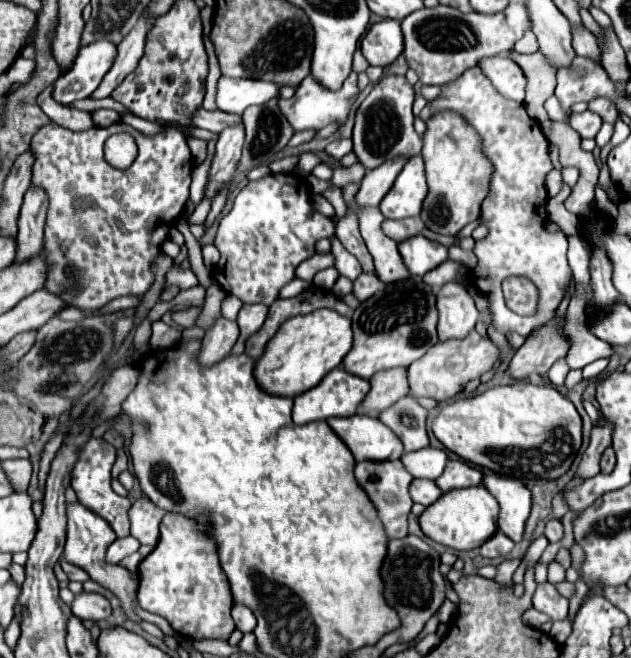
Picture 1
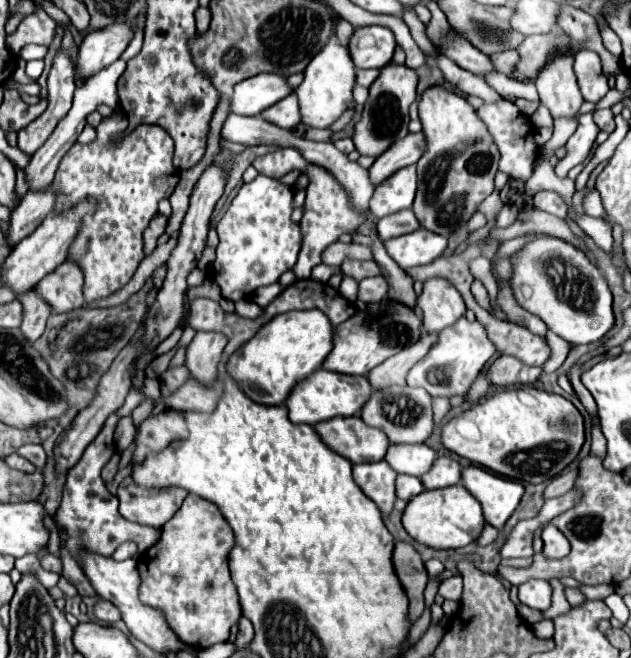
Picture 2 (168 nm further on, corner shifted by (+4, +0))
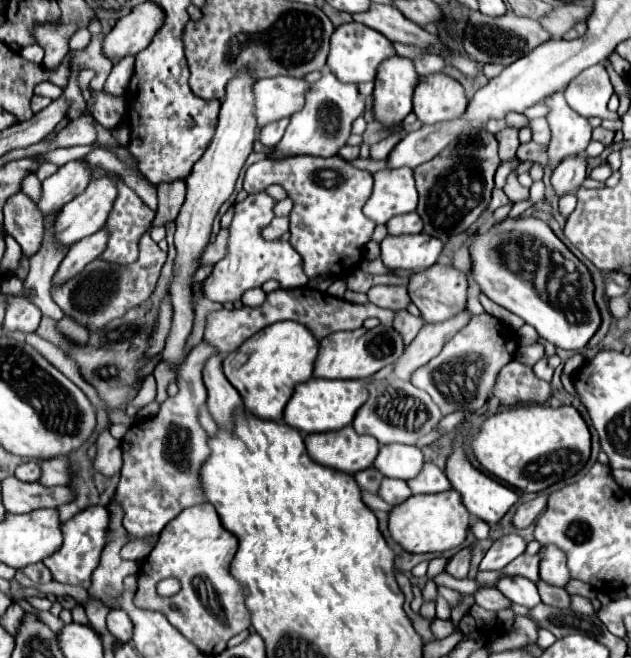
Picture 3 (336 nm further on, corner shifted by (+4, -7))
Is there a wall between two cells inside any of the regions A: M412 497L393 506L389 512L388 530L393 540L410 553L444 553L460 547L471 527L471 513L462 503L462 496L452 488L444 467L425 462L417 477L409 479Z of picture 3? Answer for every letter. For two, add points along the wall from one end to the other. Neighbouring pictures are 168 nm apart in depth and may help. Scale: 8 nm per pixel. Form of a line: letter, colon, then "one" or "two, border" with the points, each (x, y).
A: two, border (451, 488), (441, 492), (412, 494)

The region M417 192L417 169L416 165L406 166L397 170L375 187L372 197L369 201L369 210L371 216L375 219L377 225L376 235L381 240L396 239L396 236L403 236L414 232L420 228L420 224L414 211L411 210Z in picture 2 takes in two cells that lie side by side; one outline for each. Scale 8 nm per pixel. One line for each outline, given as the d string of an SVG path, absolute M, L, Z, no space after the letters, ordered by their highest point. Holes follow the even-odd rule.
M416 165L397 170L375 187L369 210L375 222L400 210L411 209L417 192Z
M411 209L400 210L395 214L389 214L385 218L380 218L377 222L377 233L376 235L381 240L396 239L396 236L403 236L414 232L420 228L420 224L414 211Z

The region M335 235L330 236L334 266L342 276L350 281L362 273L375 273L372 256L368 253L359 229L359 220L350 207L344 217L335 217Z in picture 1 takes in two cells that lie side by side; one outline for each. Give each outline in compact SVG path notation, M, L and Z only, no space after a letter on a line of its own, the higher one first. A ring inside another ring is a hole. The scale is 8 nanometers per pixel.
M350 207L346 208L344 217L335 217L335 235L342 242L343 248L356 256L362 265L363 273L375 273L372 256L368 253L359 229L359 220Z
M336 235L330 236L329 239L332 242L329 254L333 256L334 266L337 268L337 271L340 275L349 278L350 281L356 280L356 277L363 273L360 261L351 252L348 252L346 248L343 248L342 242L338 240Z

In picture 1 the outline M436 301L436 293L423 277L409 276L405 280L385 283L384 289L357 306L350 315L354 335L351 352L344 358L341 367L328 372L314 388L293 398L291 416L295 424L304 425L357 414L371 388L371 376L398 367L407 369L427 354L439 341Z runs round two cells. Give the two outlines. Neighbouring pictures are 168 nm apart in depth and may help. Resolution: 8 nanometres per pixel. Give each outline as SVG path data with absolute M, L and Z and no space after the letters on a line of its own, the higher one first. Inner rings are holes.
M409 276L405 280L385 283L384 289L368 297L355 310L352 311L351 326L354 343L351 352L342 361L344 370L369 380L376 372L393 368L407 369L415 360L427 354L428 350L439 341L437 334L438 310L437 295L433 288L424 282L423 277Z
M342 366L335 368L335 370L328 372L328 375L324 376L317 386L293 398L291 416L295 424L299 425L315 421L326 421L332 417L352 416L360 412L361 402L368 394L370 388L369 380L350 374Z

